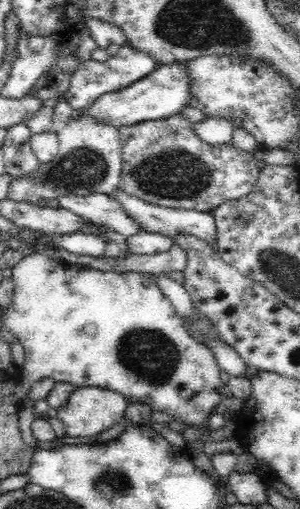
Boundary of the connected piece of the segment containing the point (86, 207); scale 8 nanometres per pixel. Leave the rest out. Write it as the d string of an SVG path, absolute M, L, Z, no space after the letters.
M97 192L78 198L63 196L63 198L59 198L59 204L62 208L72 211L83 219L87 219L99 227L114 230L127 239L145 232L134 220L129 218L129 215L125 214L125 209L121 203L117 202L113 193L107 195Z

